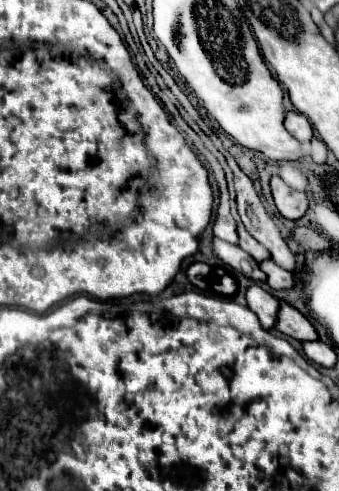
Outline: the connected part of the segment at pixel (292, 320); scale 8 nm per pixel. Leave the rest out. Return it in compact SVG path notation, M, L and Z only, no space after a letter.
M280 301L276 329L280 333L288 335L288 337L298 339L298 341L314 341L314 339L318 339L318 333L312 327L312 323L296 307L292 307L286 301Z

